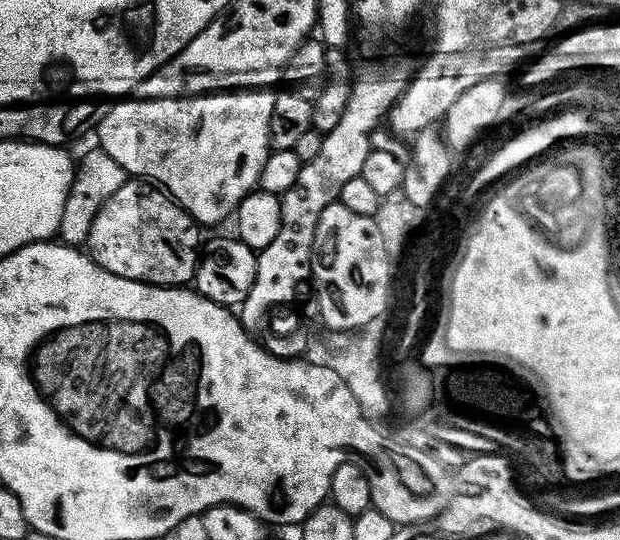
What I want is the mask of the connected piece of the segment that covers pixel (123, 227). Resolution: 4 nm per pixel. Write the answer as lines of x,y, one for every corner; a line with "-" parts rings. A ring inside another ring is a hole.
126,181
115,194
106,201
101,208
98,209
97,215
94,217
94,223
90,227
89,238
87,242
88,250
91,252
91,258
97,266
102,267
104,271
110,271
112,275
118,275
124,279
137,279
141,283
156,285
159,287
180,287
188,284
197,273
199,264
199,254
197,255
197,230
198,224
192,215
185,212
178,204
177,200
170,197
164,190
153,189
157,191
144,191
141,187
136,187
133,181

